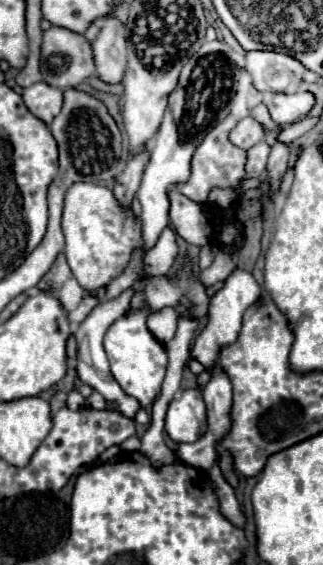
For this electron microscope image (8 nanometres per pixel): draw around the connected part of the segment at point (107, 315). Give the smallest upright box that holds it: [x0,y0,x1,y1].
[75,272,149,420]

